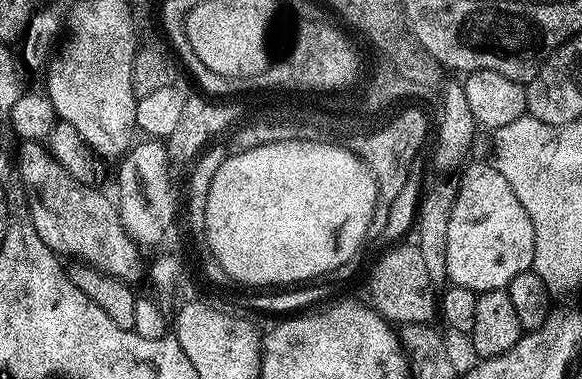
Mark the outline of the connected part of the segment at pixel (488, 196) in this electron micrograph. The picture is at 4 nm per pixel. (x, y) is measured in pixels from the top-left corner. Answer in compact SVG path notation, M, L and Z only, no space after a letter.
M471 163L462 173L463 178L457 181L456 202L449 215L448 282L478 294L506 289L517 274L526 273L534 266L533 223L529 223L525 207L521 207L517 195L513 195L513 187L509 187L505 175L501 175L494 164Z

